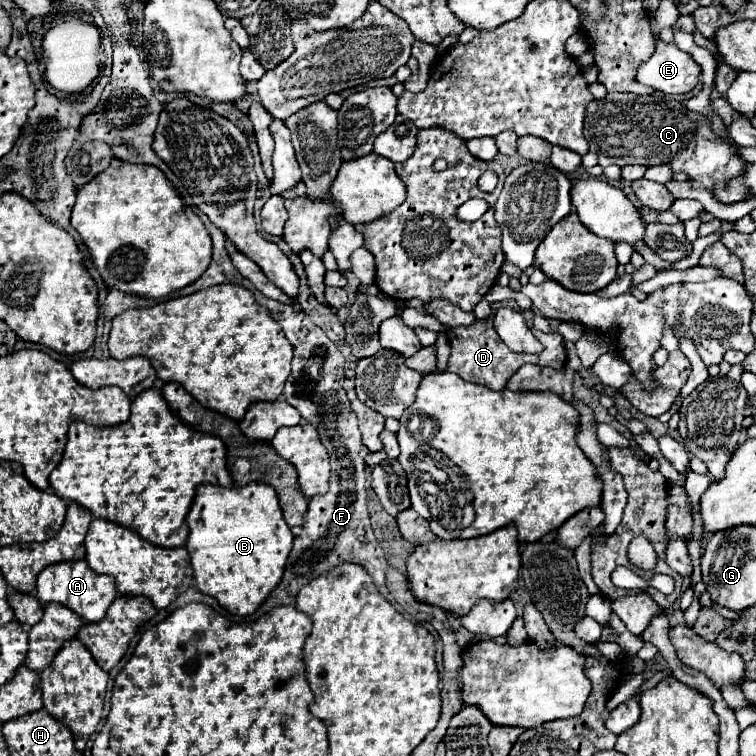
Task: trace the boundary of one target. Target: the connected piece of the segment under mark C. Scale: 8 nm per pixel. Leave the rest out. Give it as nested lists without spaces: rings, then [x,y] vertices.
[[[608,93],[604,99],[592,99],[586,107],[584,117],[584,137],[590,145],[590,151],[598,155],[598,163],[602,167],[608,165],[662,165],[670,161],[672,171],[684,171],[690,179],[700,181],[706,185],[706,189],[712,189],[712,181],[730,181],[732,177],[744,173],[746,161],[736,155],[736,143],[730,137],[718,137],[712,133],[710,123],[700,113],[688,111],[682,107],[680,101],[674,101],[672,97],[664,93],[654,95],[634,95],[634,93]]]

